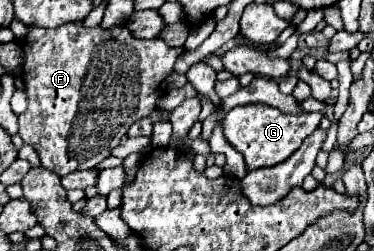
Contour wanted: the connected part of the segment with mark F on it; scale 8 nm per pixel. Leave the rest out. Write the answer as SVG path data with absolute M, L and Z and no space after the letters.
M74 22L74 24L64 24L60 28L30 28L30 34L22 40L22 50L24 50L24 66L22 66L22 78L24 78L24 86L26 86L26 96L28 96L28 110L24 114L18 116L18 134L22 136L24 144L30 144L38 156L44 168L48 168L50 172L64 176L76 170L90 170L96 164L100 164L104 158L110 156L110 150L116 148L122 140L122 136L126 136L126 130L130 128L130 124L134 124L140 118L150 116L150 112L154 110L156 100L168 90L166 84L166 76L174 70L174 62L176 58L184 52L184 48L170 48L162 38L154 38L154 40L136 40L132 36L132 32L126 26L114 26L110 30L104 28L84 28L82 22Z

